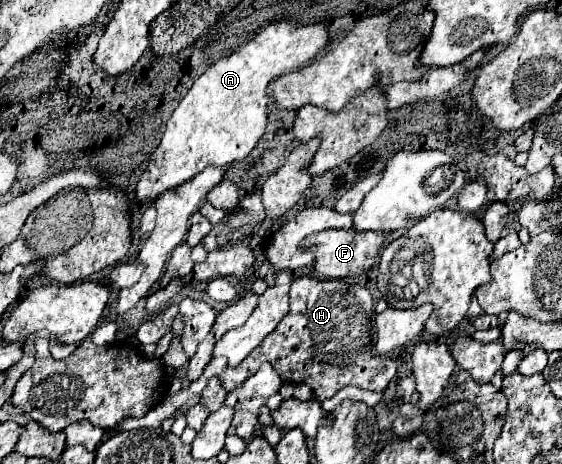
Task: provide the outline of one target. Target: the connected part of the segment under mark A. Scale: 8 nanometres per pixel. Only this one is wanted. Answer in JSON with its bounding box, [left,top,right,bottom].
[135,21,327,201]

